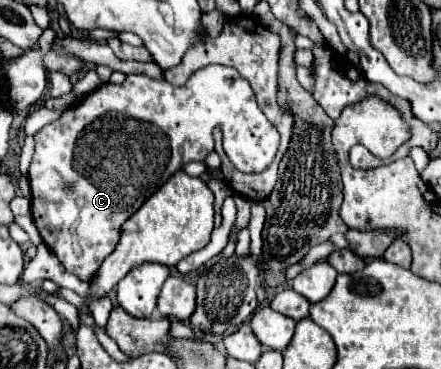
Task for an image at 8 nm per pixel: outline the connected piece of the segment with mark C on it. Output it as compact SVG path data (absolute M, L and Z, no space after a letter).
M208 65L204 69L199 69L190 77L184 87L174 87L166 79L150 79L150 77L144 77L144 75L128 75L122 85L106 83L100 89L96 89L94 93L86 95L76 107L68 109L58 121L42 127L34 135L34 139L36 139L36 153L32 157L30 171L28 171L31 188L30 211L32 211L32 219L34 219L36 227L38 227L44 243L60 259L60 263L64 265L66 271L70 271L72 275L76 275L82 281L92 281L92 277L96 275L96 271L102 265L102 261L106 259L106 255L110 255L110 251L114 251L114 247L118 245L122 223L126 223L126 219L130 219L130 215L134 215L142 207L142 203L150 195L154 195L168 181L170 175L180 171L190 161L204 161L206 155L214 151L214 128L219 127L224 131L224 151L226 151L226 155L230 157L230 161L234 163L234 167L238 171L242 171L242 173L260 173L260 171L264 171L272 163L272 159L276 155L276 149L278 149L278 143L280 143L280 135L274 129L274 125L266 119L266 115L262 115L260 107L256 105L252 87L246 83L246 79L242 79L242 77L238 79L238 77L240 75L232 67L224 67L224 65Z

